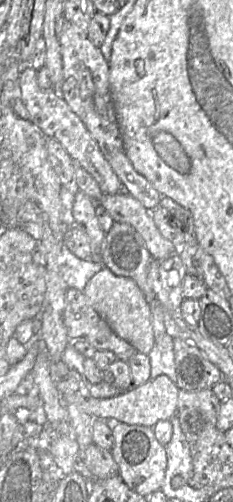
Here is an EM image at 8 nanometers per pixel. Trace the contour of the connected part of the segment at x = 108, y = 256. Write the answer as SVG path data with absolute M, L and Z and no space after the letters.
M115 222L112 228L106 233L102 243L101 262L116 275L129 277L137 283L151 307L153 329L156 339L156 337L166 333L166 327L164 323L164 309L159 303L148 279L148 268L151 260L152 256L146 247L144 239L131 225Z

